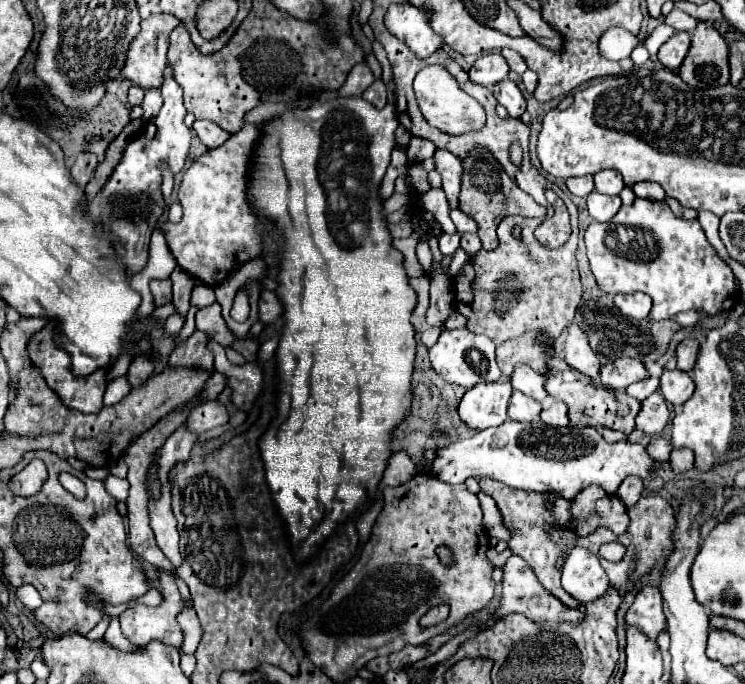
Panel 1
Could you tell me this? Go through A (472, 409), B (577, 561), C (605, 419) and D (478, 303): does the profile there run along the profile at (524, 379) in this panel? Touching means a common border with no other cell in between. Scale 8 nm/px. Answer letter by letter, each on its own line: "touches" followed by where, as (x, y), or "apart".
A: touches (510, 384)
B: apart
C: touches (544, 386)
D: touches (526, 365)

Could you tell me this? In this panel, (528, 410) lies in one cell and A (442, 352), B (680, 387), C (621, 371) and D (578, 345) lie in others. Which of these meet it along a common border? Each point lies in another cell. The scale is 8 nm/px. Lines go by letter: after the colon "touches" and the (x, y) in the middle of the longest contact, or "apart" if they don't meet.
A: apart
B: apart
C: apart
D: apart

